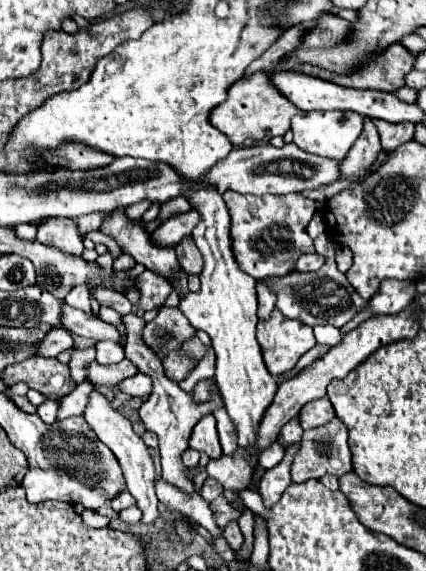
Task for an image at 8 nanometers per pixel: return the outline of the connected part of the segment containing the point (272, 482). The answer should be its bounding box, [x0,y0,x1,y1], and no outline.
[259,445,299,507]

